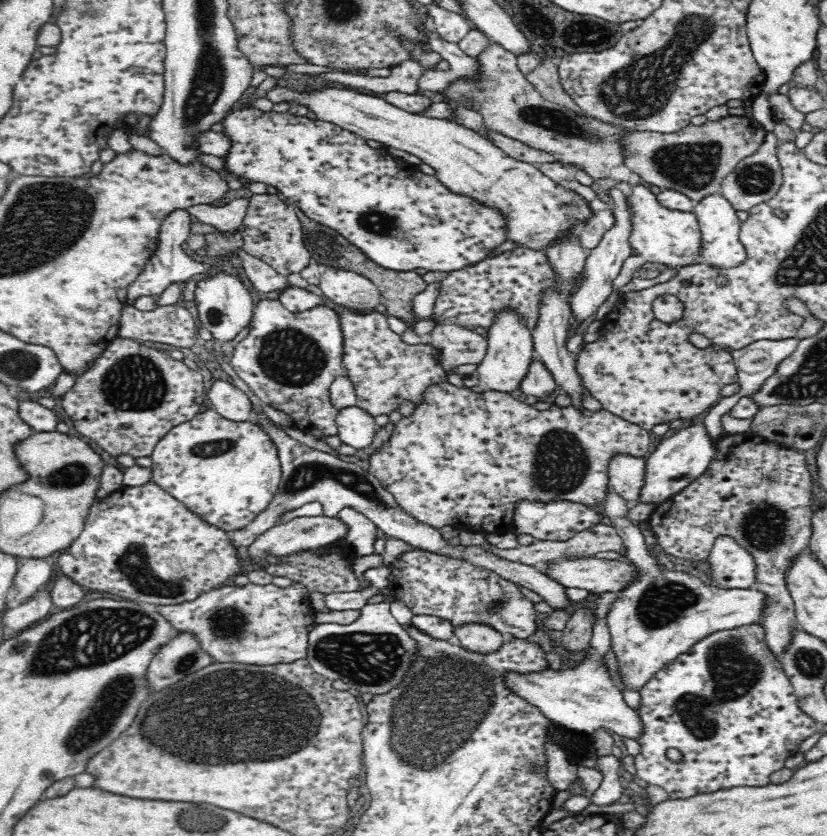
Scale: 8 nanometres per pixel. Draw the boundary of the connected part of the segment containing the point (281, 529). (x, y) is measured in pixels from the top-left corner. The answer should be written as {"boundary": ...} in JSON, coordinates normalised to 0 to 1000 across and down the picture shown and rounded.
{"boundary":[[[369,617],[358,618],[348,626],[334,628],[310,642],[310,646],[301,653],[301,660],[306,669],[319,667],[322,660],[334,665],[343,665],[370,657],[383,657],[387,654],[399,654],[406,647],[417,645],[421,641],[421,628],[418,624],[406,618]]]}

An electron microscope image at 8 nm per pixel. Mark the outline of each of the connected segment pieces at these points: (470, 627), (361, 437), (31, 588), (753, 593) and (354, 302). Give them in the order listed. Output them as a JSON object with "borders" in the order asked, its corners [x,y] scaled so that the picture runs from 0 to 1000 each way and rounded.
{"borders":[[[[568,744],[561,749],[550,749],[549,766],[566,778],[595,781],[605,778],[605,773],[613,767],[613,761],[606,758],[590,746]]],[[[433,484],[410,490],[405,506],[414,529],[430,537],[447,532],[452,524],[455,505],[451,496],[438,490]]],[[[22,667],[23,673],[17,694],[23,706],[22,720],[36,713],[46,702],[56,699],[63,689],[63,669]]],[[[736,584],[730,614],[741,623],[745,636],[752,642],[756,656],[753,664],[758,673],[765,677],[768,690],[745,708],[745,715],[734,733],[734,749],[755,816],[758,823],[773,825],[786,811],[791,811],[803,793],[833,780],[851,763],[866,756],[917,746],[925,711],[911,703],[873,705],[868,700],[856,700],[839,685],[800,676],[786,661],[769,628],[756,622],[756,612],[763,605]]],[[[391,321],[385,342],[392,358],[417,370],[435,374],[462,370],[463,359],[457,343],[439,329]]]]}

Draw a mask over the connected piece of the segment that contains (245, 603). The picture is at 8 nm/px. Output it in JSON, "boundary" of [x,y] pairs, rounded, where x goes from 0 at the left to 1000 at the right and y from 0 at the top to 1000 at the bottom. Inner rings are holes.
{"boundary":[[[354,696],[352,702],[340,703],[329,697],[314,701],[307,697],[260,703],[241,711],[230,720],[214,724],[193,724],[191,731],[216,756],[235,757],[242,772],[261,792],[287,792],[301,795],[333,795],[371,787],[374,757],[378,754],[380,730],[374,724],[374,709],[366,699]]]}

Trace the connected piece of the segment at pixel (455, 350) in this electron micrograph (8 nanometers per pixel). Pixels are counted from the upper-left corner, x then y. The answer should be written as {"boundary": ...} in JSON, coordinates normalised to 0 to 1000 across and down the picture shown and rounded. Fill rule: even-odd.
{"boundary":[[[528,386],[516,413],[526,416],[526,433],[537,443],[578,435],[589,420],[589,407],[571,394],[549,386]]]}

